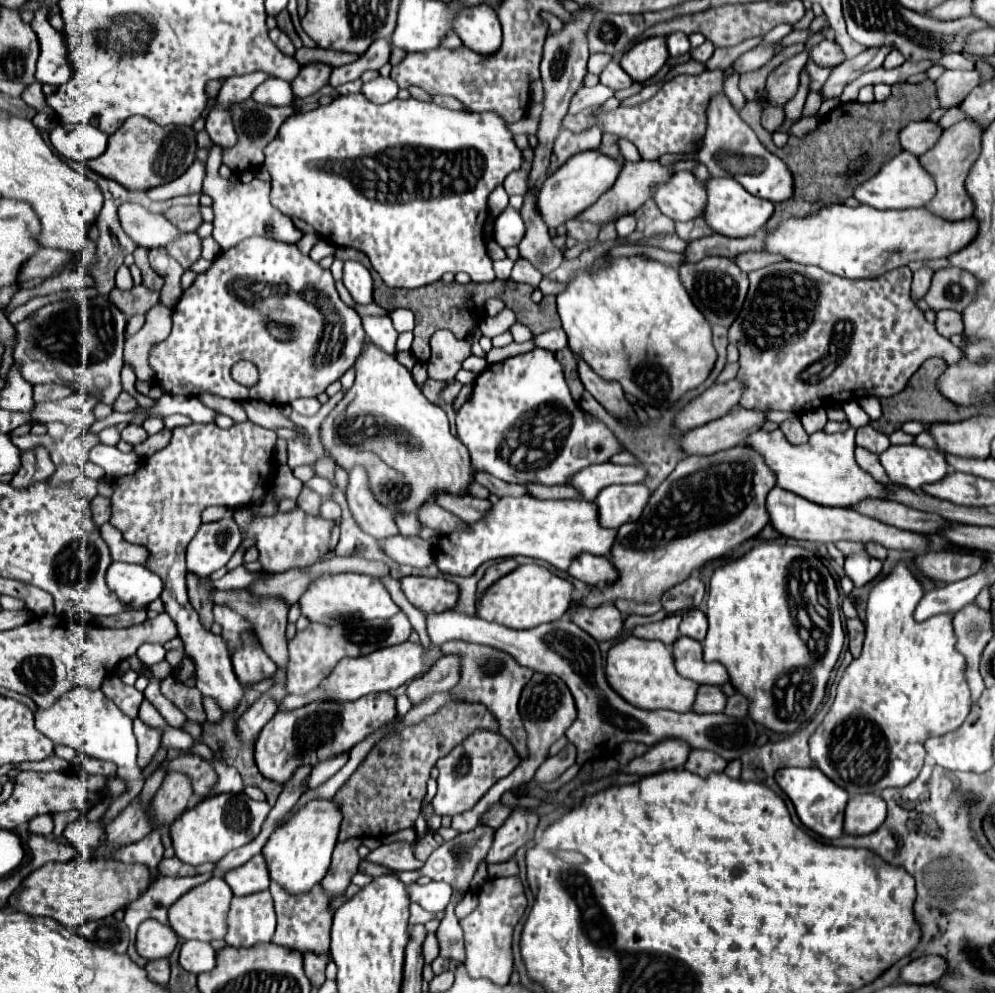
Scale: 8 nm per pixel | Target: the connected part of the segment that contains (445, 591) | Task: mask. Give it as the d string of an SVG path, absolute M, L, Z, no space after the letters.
M404 577L402 591L414 607L426 613L454 609L460 597L458 585L444 577Z

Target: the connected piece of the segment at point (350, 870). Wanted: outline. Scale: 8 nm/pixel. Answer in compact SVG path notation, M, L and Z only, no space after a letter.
M348 839L344 843L338 843L334 849L332 865L320 883L322 889L330 895L330 903L342 897L342 893L346 893L352 875L358 871L358 863L360 863L360 857L356 853L358 845L360 839Z

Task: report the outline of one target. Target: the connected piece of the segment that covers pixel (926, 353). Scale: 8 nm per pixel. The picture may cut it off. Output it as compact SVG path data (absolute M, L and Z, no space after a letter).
M778 261L748 273L750 289L740 315L728 329L728 343L740 351L738 381L742 383L744 409L774 409L796 415L830 403L860 397L892 397L900 393L912 373L930 357L956 363L962 351L924 319L924 313L910 299L912 271L898 267L878 279L842 279L818 267Z

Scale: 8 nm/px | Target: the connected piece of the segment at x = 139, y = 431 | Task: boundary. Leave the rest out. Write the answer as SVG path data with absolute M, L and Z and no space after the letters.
M130 423L130 425L128 425L126 429L122 429L122 433L120 433L120 439L126 441L126 443L130 443L130 445L138 445L138 443L142 443L146 437L148 437L148 435L146 435L146 431L142 429L142 425L134 425L134 423Z

